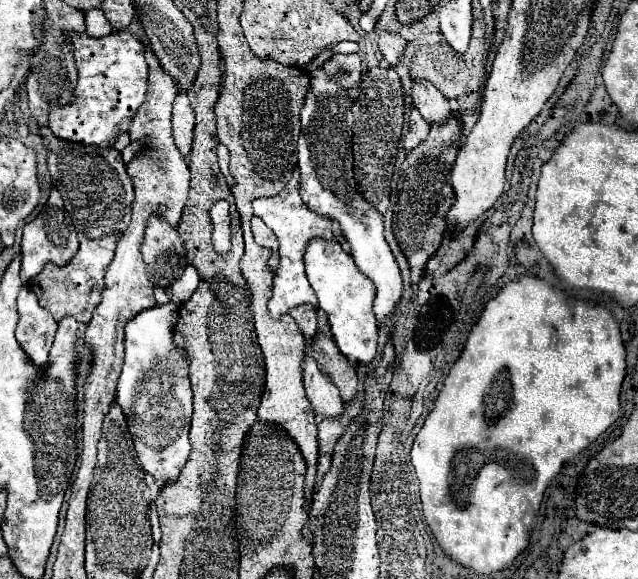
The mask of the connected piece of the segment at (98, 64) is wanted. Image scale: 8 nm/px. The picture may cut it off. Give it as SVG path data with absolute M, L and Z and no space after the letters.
M112 31L106 37L94 39L78 33L64 33L72 43L74 61L78 67L78 83L74 87L74 101L48 109L50 131L64 141L112 147L120 133L126 133L132 115L144 103L148 83L148 63L144 59L144 45L130 31Z

